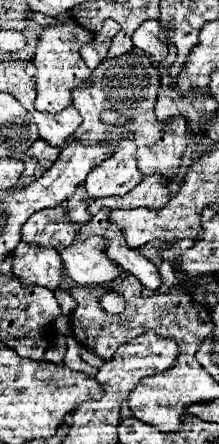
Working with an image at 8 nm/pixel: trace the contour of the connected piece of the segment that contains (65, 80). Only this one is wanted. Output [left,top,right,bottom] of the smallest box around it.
[33,21,93,113]

